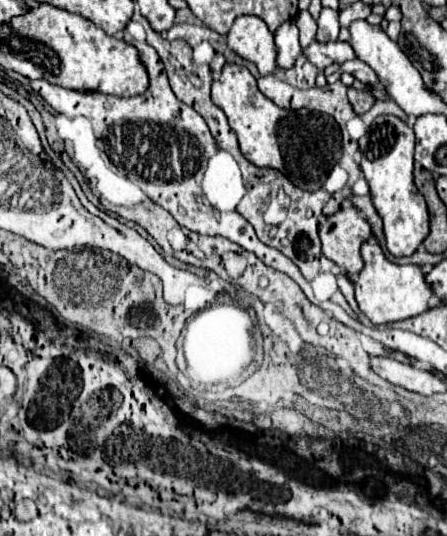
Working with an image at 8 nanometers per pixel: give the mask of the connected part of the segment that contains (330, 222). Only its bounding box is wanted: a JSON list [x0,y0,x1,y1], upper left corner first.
[319,207,371,283]

